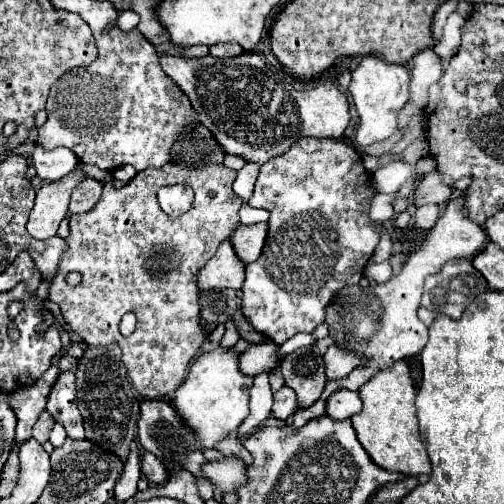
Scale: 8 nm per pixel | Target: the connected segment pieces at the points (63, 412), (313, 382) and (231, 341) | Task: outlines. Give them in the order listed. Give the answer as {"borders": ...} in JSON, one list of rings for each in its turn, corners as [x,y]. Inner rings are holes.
{"borders":[[[[78,367],[58,375],[56,383],[52,385],[46,409],[52,413],[52,417],[60,425],[64,425],[68,437],[72,437],[72,439],[86,439],[86,435],[84,435],[84,421],[82,421],[82,415],[78,411],[76,371],[78,371]]],[[[316,345],[300,347],[294,353],[286,355],[280,363],[280,371],[286,379],[286,385],[298,395],[298,405],[302,409],[312,407],[324,391],[326,379],[322,363],[324,361],[322,355],[318,355]]],[[[228,319],[228,321],[226,321],[226,333],[224,333],[224,337],[222,337],[220,347],[224,347],[224,349],[234,347],[234,345],[240,341],[240,333],[236,333],[236,331],[238,331],[236,325],[232,323],[232,319]]]]}

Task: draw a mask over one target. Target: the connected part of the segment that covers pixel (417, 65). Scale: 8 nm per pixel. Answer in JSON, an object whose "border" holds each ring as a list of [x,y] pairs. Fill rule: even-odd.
{"border":[[[432,47],[424,49],[420,55],[416,55],[410,65],[412,65],[412,69],[410,69],[410,77],[412,77],[412,81],[410,81],[410,103],[406,103],[406,107],[398,115],[398,127],[402,131],[406,129],[410,115],[416,115],[426,107],[428,87],[430,87],[430,83],[438,81],[442,75],[440,57],[434,53]],[[420,61],[424,62],[424,65]]]}

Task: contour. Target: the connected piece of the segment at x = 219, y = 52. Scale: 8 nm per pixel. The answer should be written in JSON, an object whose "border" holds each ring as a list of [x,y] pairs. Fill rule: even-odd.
{"border":[[[216,43],[216,45],[210,47],[210,55],[222,57],[222,59],[226,59],[226,57],[238,57],[238,55],[242,55],[242,51],[244,49],[240,45],[236,45],[236,43]]]}

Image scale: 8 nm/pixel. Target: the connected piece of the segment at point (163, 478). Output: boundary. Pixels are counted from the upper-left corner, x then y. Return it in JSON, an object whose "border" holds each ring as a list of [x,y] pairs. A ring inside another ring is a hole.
{"border":[[[144,453],[140,465],[142,465],[142,471],[144,471],[144,475],[148,477],[150,483],[154,483],[154,485],[164,485],[164,483],[168,481],[168,469],[166,469],[166,465],[164,465],[160,459]]]}

